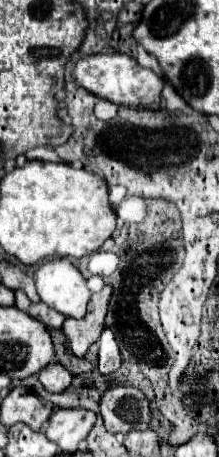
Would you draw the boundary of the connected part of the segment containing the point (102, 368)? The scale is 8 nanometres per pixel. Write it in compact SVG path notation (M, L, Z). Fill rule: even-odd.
M106 328L102 332L98 344L100 344L100 350L98 350L98 372L104 374L104 376L108 376L108 374L116 372L120 368L120 364L122 364L120 352L118 352L118 344L114 340L112 330Z

